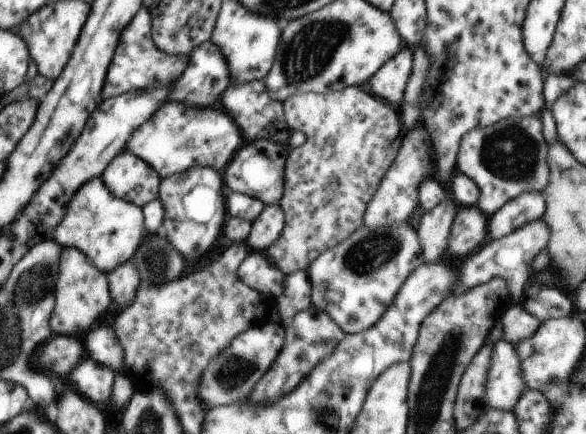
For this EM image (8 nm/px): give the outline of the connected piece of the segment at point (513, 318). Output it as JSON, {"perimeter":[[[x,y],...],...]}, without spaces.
{"perimeter":[[[513,305],[505,309],[500,322],[502,339],[510,344],[529,339],[539,327],[539,321],[535,317],[531,317],[523,307]]]}

